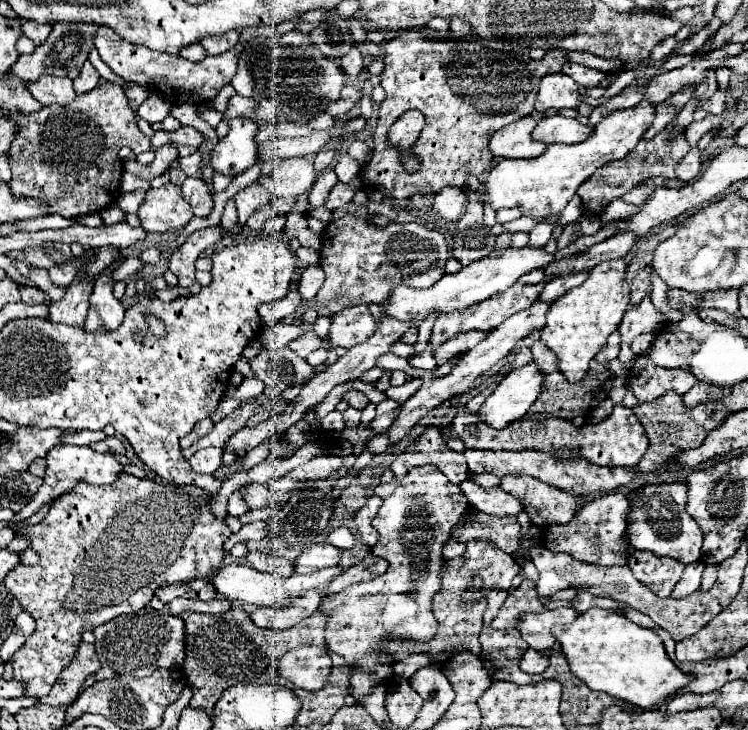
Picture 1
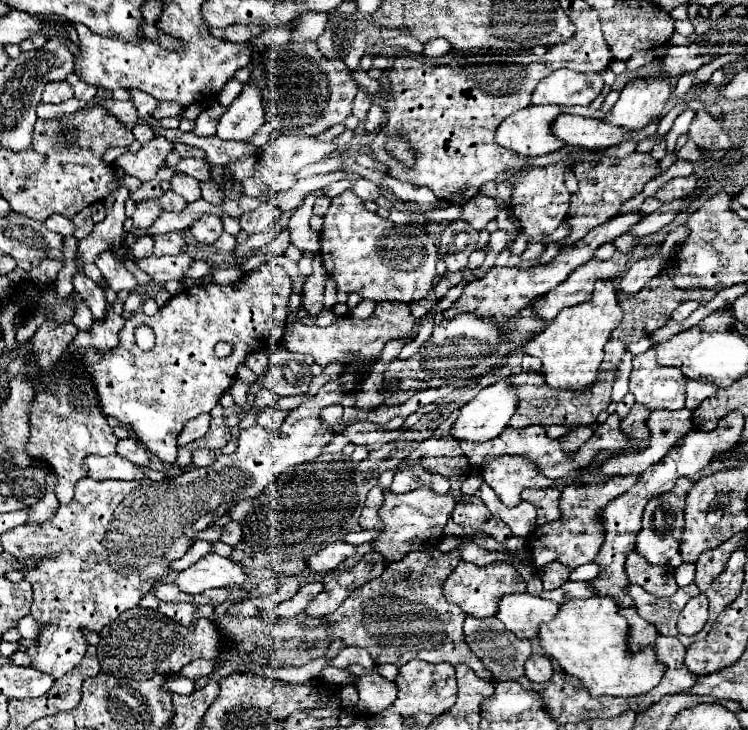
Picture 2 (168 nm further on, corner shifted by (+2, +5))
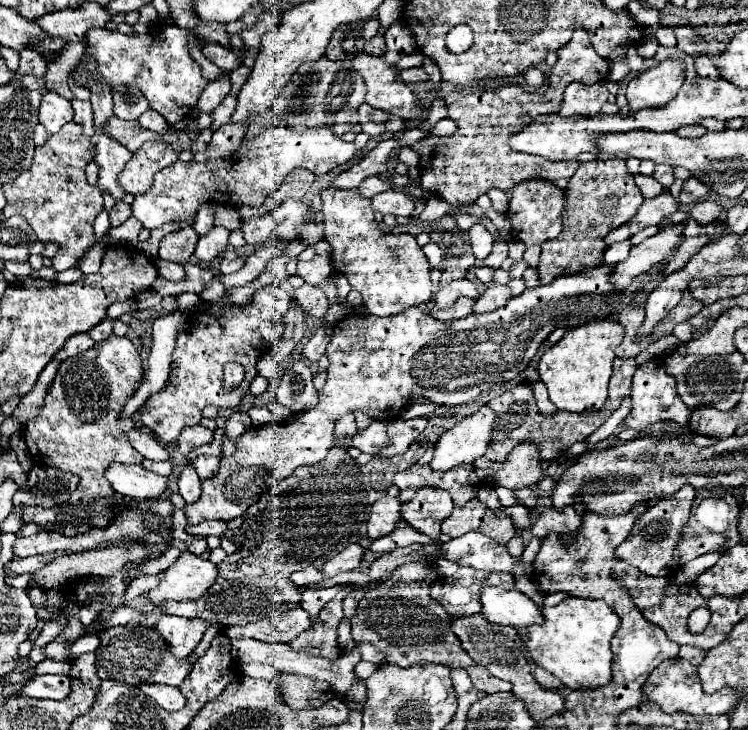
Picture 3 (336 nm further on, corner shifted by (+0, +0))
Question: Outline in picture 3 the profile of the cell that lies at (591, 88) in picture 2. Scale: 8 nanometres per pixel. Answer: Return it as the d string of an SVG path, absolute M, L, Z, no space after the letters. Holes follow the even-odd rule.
M603 81L595 83L595 85L571 83L565 89L561 115L593 117L593 115L597 115L601 111L607 97L609 97L609 93L607 93L607 87L605 87Z

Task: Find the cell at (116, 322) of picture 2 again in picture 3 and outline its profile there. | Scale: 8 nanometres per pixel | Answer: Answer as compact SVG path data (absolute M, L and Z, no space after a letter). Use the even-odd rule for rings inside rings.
M117 335L95 343L95 347L59 365L39 415L25 425L23 439L37 465L57 467L81 477L69 503L111 497L115 491L109 481L105 481L105 467L111 463L143 463L145 457L139 455L127 439L129 431L135 427L135 421L121 417L125 403L137 393L143 377L145 369L137 347L127 337Z

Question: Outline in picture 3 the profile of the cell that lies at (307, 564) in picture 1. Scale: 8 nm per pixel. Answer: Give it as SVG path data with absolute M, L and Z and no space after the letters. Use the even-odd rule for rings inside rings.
M357 543L349 545L345 551L337 553L333 559L329 559L323 567L323 575L325 577L333 577L337 573L343 573L343 571L353 571L353 569L359 569L361 567L361 561L363 561L363 553L365 549Z

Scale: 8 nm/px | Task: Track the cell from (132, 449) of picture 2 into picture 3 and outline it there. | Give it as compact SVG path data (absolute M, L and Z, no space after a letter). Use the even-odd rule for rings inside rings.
M145 459L143 467L149 469L149 471L153 471L153 473L165 475L165 477L171 475L171 461L151 461L151 459Z

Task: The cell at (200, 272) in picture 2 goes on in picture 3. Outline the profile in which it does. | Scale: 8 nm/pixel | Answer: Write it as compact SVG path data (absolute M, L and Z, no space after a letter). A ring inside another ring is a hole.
M157 259L155 265L157 265L157 271L159 271L159 277L163 277L167 281L181 281L185 277L183 265L179 265L179 263L171 263L171 261Z

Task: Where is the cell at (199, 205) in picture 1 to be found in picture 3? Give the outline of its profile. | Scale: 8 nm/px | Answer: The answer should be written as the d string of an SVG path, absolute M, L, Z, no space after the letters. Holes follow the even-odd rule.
M215 227L205 237L199 239L195 257L199 263L211 265L211 261L215 261L227 249L227 245L229 245L229 231L223 227Z

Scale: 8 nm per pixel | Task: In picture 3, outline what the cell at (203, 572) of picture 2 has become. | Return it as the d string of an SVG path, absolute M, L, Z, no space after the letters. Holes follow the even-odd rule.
M183 551L175 563L171 563L155 589L143 593L153 605L165 601L191 601L201 597L217 581L217 565L201 559L189 551Z

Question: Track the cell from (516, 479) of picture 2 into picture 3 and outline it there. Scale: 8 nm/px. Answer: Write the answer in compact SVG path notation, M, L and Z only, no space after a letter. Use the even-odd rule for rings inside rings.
M529 487L517 489L517 491L515 491L515 495L517 495L517 499L519 499L525 507L529 507L529 509L533 509L533 507L537 505L537 495L535 495L535 491L533 491L533 489L529 489Z

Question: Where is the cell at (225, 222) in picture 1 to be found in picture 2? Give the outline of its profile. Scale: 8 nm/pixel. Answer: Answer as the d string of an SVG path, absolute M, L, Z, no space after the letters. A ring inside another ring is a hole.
M223 232L223 234L219 236L219 240L215 242L215 246L217 246L219 250L223 250L223 252L229 252L229 250L233 250L233 248L237 246L237 240L235 240L235 236L233 236L233 234Z

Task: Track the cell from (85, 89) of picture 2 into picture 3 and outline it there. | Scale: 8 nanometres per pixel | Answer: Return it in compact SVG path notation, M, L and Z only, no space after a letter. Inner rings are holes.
M73 99L73 109L75 109L75 123L79 123L83 127L85 137L93 135L93 109L89 101L81 101L81 99Z

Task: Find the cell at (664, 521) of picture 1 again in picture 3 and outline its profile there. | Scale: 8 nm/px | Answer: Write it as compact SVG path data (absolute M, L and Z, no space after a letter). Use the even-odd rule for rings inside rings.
M685 485L685 489L679 489L673 497L655 501L655 505L647 507L647 511L637 519L633 533L629 533L629 537L617 547L617 559L631 563L645 575L653 575L653 577L673 575L677 571L677 563L673 561L673 549L679 541L681 529L689 521L693 499L695 499L695 489L691 485Z

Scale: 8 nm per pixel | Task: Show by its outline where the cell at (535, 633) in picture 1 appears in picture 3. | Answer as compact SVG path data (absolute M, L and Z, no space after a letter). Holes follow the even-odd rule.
M499 587L481 589L481 615L497 625L511 625L525 629L533 623L543 623L539 607L523 593L511 589L503 591Z

